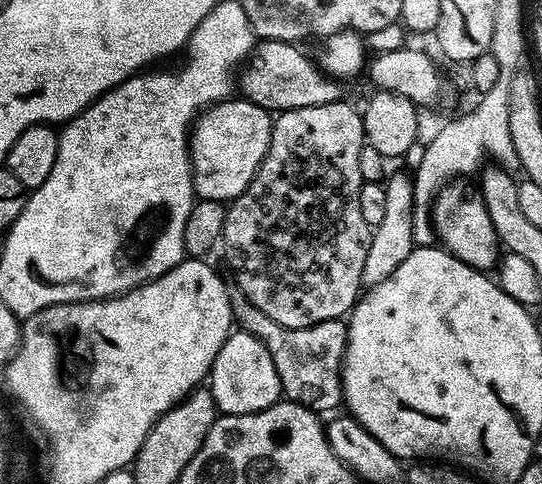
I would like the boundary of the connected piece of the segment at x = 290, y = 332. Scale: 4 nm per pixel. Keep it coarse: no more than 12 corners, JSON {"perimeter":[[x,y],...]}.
{"perimeter":[[226,251],[212,263],[234,328],[272,358],[281,391],[319,410],[339,403],[343,321],[276,322]]}

